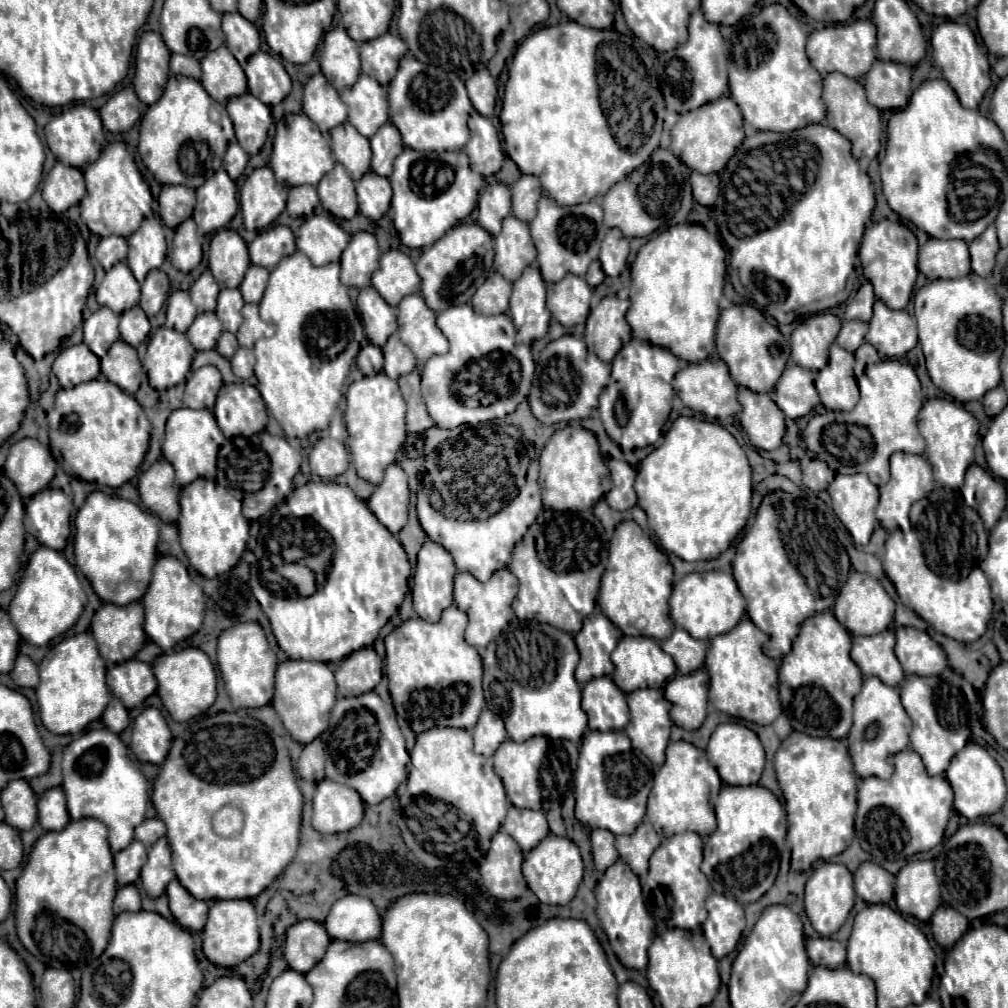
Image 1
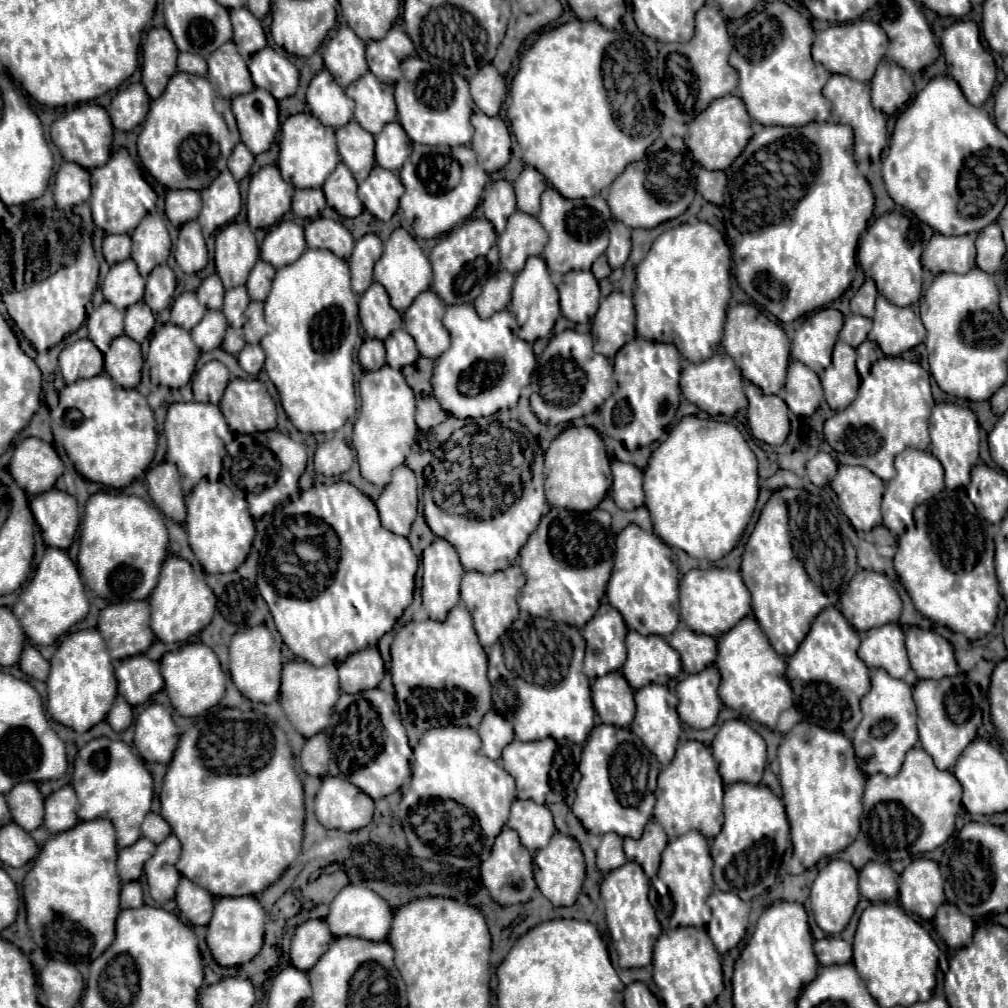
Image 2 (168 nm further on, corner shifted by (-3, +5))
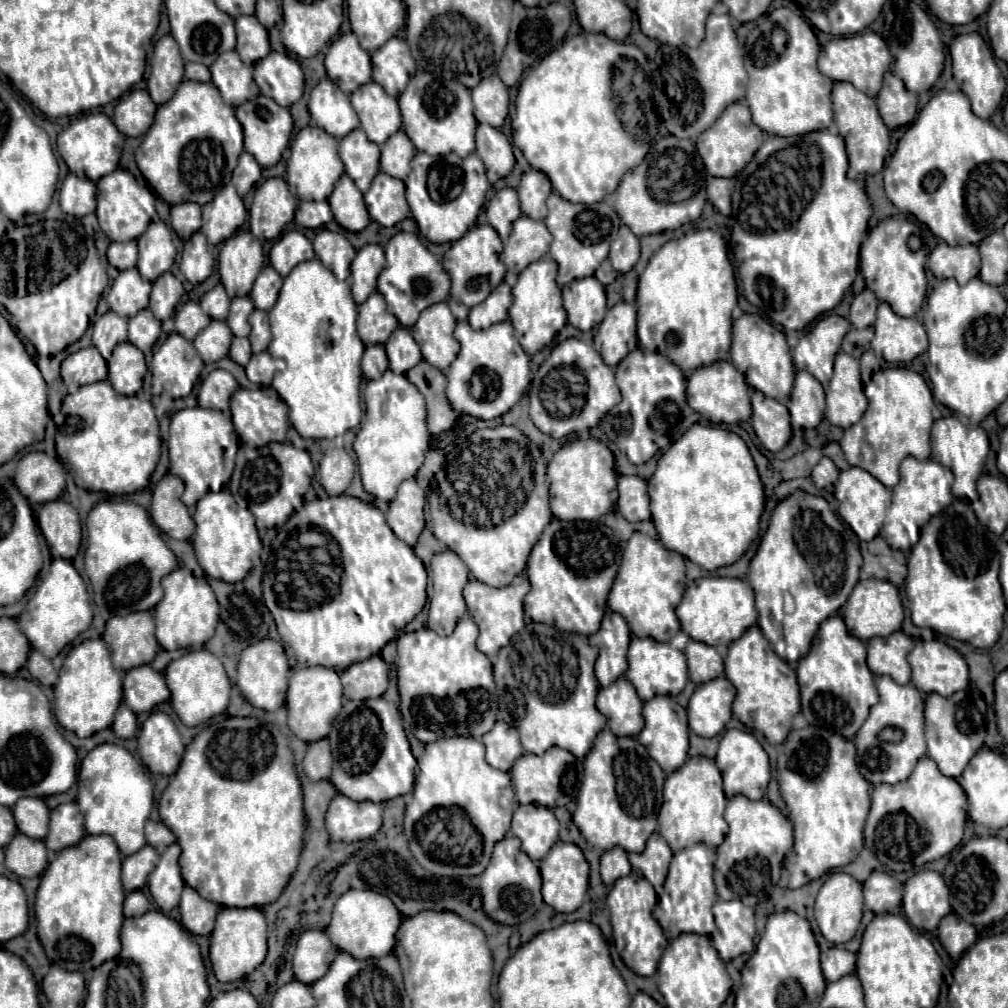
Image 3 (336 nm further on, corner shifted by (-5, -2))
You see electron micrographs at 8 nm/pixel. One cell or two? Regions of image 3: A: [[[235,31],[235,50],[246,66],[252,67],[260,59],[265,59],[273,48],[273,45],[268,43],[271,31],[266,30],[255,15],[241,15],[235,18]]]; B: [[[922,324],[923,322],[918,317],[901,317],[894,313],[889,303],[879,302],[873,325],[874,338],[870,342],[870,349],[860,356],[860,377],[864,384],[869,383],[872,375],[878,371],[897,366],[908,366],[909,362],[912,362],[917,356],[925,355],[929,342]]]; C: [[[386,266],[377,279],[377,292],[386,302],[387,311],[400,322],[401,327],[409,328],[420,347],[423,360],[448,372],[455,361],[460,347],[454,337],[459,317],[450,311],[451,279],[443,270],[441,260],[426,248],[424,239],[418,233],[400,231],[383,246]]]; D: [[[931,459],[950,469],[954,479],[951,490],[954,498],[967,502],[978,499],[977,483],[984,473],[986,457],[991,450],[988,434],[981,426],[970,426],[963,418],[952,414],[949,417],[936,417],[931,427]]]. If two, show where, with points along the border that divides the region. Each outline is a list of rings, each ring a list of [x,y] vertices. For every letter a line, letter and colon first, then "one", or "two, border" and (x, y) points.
A: one
B: two, border (872, 341), (871, 348), (877, 354), (881, 354), (891, 362), (904, 362), (907, 365)
C: two, border (449, 301), (440, 301), (428, 306), (410, 328)
D: one

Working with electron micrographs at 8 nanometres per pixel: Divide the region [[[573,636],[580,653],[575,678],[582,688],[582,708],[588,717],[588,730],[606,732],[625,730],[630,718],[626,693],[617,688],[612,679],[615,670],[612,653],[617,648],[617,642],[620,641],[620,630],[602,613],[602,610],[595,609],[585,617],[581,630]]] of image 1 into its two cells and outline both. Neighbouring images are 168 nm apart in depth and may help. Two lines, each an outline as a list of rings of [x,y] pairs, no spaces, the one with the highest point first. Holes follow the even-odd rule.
[[[595,609],[585,617],[581,630],[573,636],[580,653],[575,671],[578,684],[588,683],[604,675],[612,676],[615,670],[612,653],[617,648],[621,632],[602,610]]]
[[[612,676],[594,678],[581,688],[588,730],[625,730],[630,718],[626,693],[617,688]]]

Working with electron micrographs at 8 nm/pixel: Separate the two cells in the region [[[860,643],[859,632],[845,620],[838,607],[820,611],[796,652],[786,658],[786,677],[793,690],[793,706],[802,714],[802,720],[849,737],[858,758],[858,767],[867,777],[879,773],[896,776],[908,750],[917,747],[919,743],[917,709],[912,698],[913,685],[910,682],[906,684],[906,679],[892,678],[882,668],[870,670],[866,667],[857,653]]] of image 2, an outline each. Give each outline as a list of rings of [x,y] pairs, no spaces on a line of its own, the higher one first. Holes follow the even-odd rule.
[[[838,607],[825,608],[824,611],[819,612],[796,652],[786,658],[786,677],[793,690],[793,706],[802,714],[802,720],[819,728],[841,732],[849,738],[853,737],[854,729],[862,719],[861,698],[870,691],[871,687],[870,669],[866,667],[857,653],[860,643],[859,632],[850,625],[848,620],[845,620]]]
[[[882,668],[869,671],[870,691],[861,698],[862,719],[851,737],[858,767],[867,777],[873,774],[896,776],[902,768],[908,750],[919,743],[917,709],[912,698],[913,685],[906,679],[896,679]]]

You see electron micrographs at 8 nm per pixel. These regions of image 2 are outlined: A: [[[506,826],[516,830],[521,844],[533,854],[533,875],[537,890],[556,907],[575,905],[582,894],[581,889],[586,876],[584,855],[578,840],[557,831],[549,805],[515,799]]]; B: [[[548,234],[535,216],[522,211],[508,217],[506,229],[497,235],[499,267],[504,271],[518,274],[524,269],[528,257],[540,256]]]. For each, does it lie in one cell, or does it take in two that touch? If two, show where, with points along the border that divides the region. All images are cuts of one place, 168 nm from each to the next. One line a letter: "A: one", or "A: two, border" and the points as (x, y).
A: two, border (557, 831), (546, 845), (533, 855)
B: one

